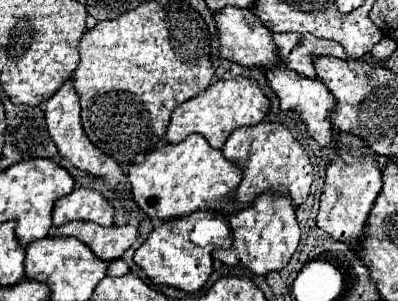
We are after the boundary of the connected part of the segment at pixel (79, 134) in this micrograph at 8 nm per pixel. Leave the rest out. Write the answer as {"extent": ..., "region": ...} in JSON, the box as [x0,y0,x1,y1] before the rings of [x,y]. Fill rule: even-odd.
{"extent":[45,79,125,189],"region":[[[67,79],[59,91],[55,95],[51,95],[45,105],[45,121],[47,121],[47,129],[49,129],[49,135],[51,139],[57,143],[57,149],[63,157],[67,157],[75,167],[83,169],[83,171],[89,171],[91,175],[97,175],[97,177],[103,177],[113,189],[125,189],[125,177],[123,177],[123,171],[121,167],[105,157],[101,151],[93,151],[93,143],[89,141],[89,137],[85,135],[83,131],[83,125],[81,125],[81,115],[79,115],[79,99],[77,99],[77,93],[73,91],[73,81]]]}

